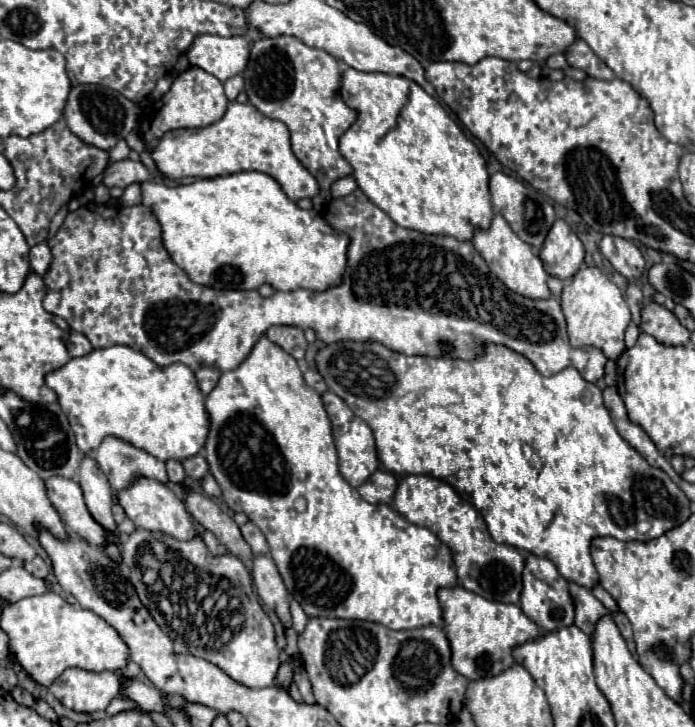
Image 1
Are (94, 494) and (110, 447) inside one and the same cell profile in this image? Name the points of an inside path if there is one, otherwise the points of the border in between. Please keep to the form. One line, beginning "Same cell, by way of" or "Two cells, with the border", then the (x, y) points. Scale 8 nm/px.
Two cells, with the border (91, 454), (99, 463), (103, 474), (107, 477), (111, 488), (115, 492)

